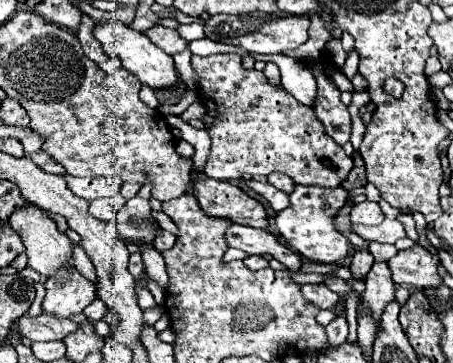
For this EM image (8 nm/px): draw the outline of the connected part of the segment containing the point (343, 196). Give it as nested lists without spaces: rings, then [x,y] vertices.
[[[297,185],[289,195],[291,205],[277,213],[277,229],[287,239],[289,247],[309,261],[317,263],[337,263],[349,253],[349,241],[331,225],[331,217],[347,203],[347,191],[343,187],[305,187]]]

